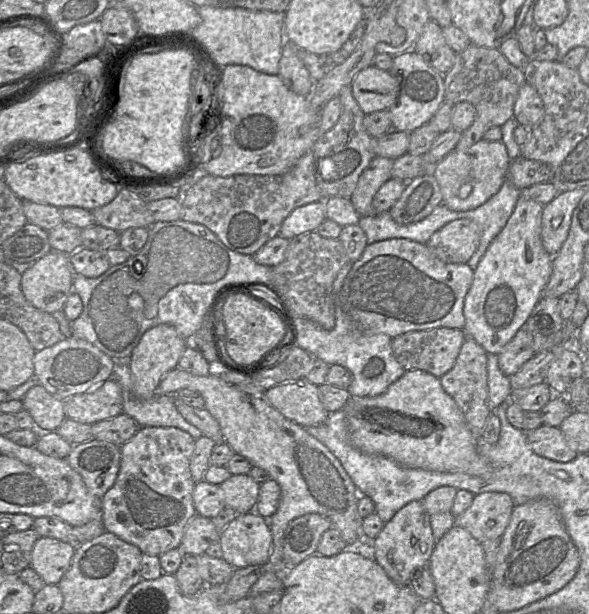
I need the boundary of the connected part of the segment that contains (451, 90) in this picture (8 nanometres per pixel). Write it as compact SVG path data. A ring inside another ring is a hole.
M471 44L464 51L457 53L453 67L443 75L444 80L444 101L456 104L458 102L469 102L476 109L476 117L472 125L462 132L457 143L456 150L464 150L477 141L481 140L485 132L494 126L502 126L507 120L513 117L513 108L520 87L526 82L523 70L509 63L499 49L487 48Z

